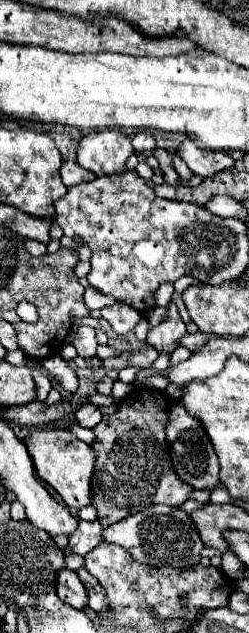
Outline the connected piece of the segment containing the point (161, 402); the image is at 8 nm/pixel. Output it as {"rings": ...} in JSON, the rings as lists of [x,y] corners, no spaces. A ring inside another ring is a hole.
{"rings":[[[142,388],[126,396],[118,410],[104,416],[98,426],[94,426],[96,440],[92,448],[96,450],[96,472],[94,472],[94,502],[98,510],[98,522],[110,526],[120,522],[130,514],[138,514],[152,504],[180,506],[190,494],[192,486],[180,480],[174,472],[174,464],[166,444],[166,422],[170,412],[170,400],[164,392]]]}

